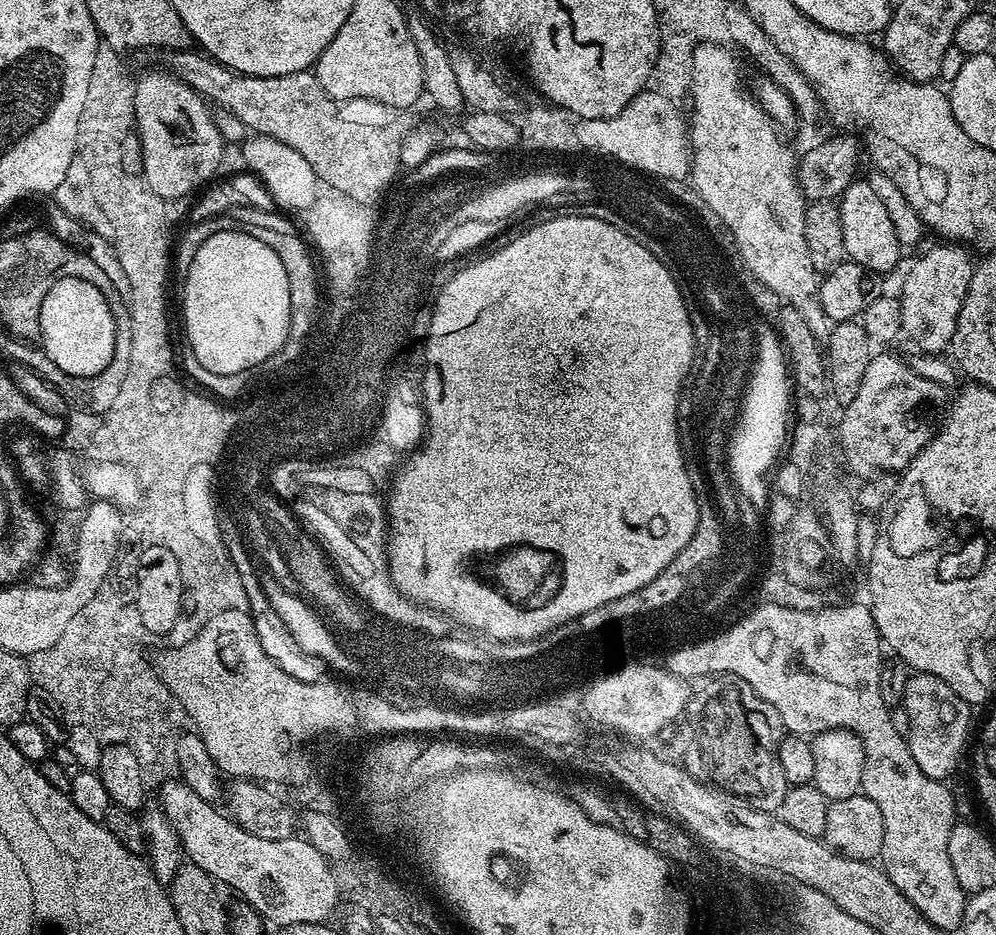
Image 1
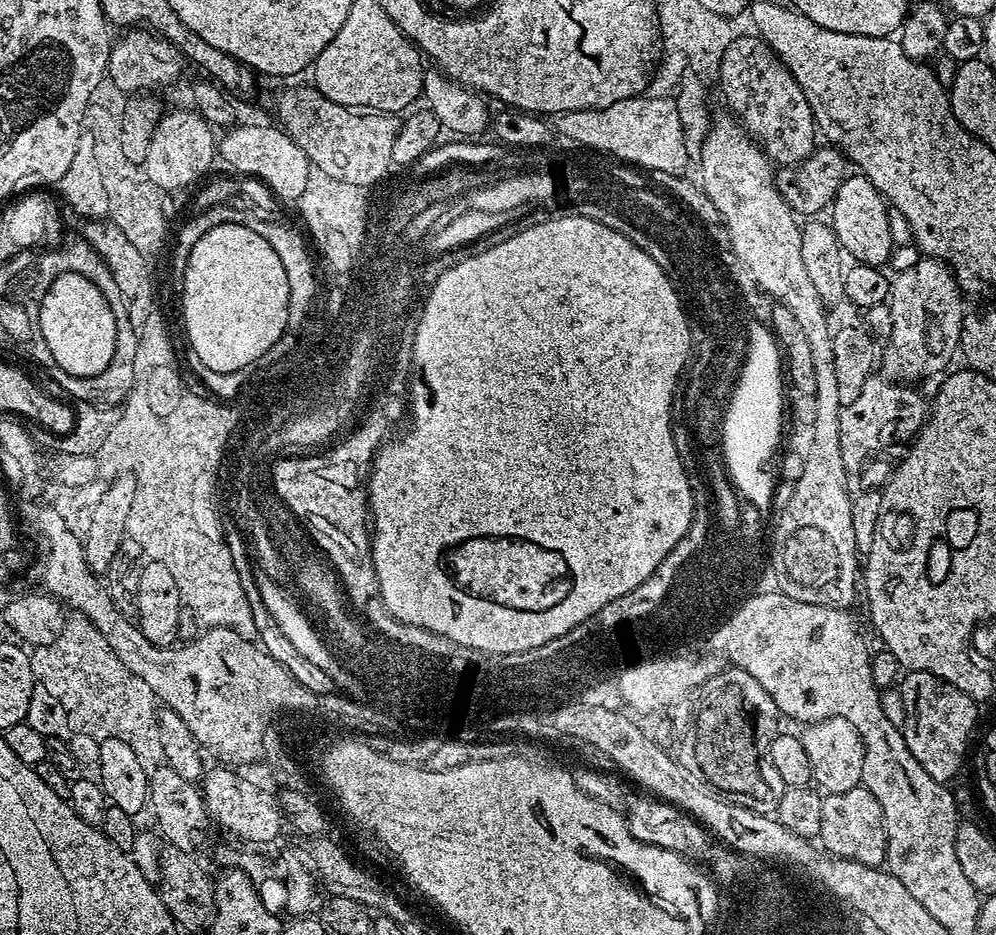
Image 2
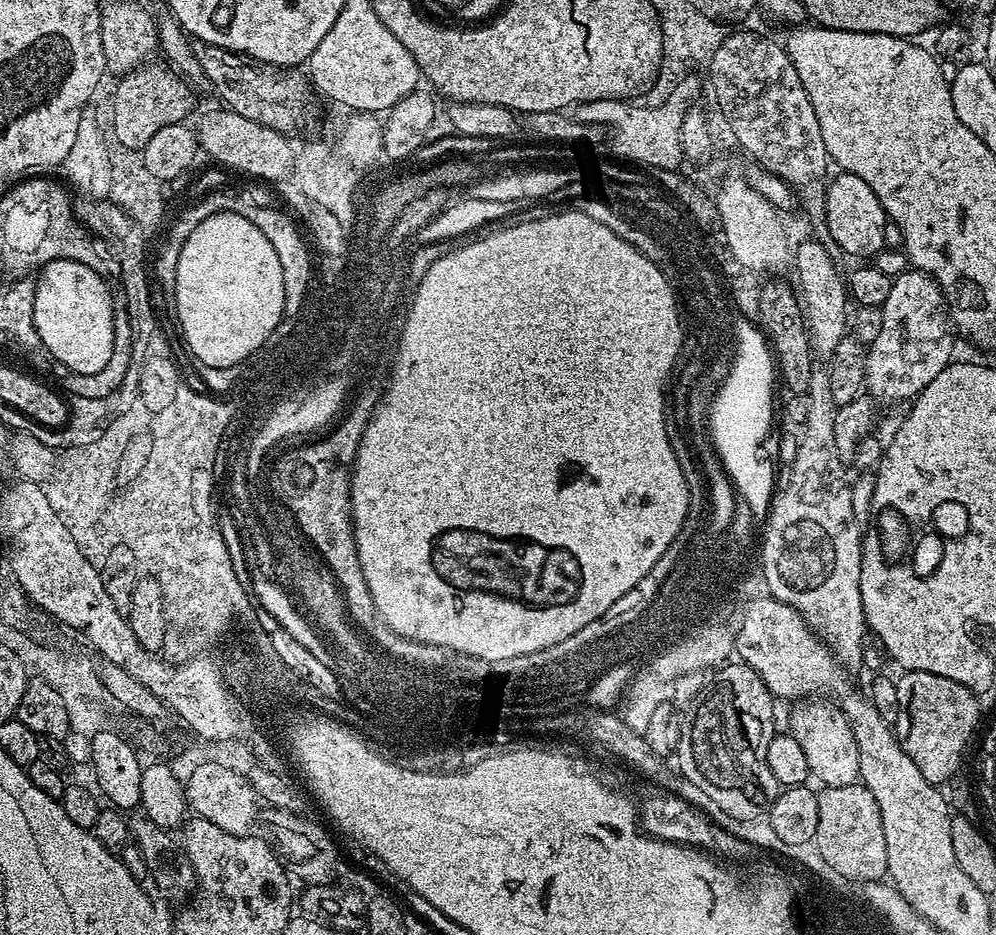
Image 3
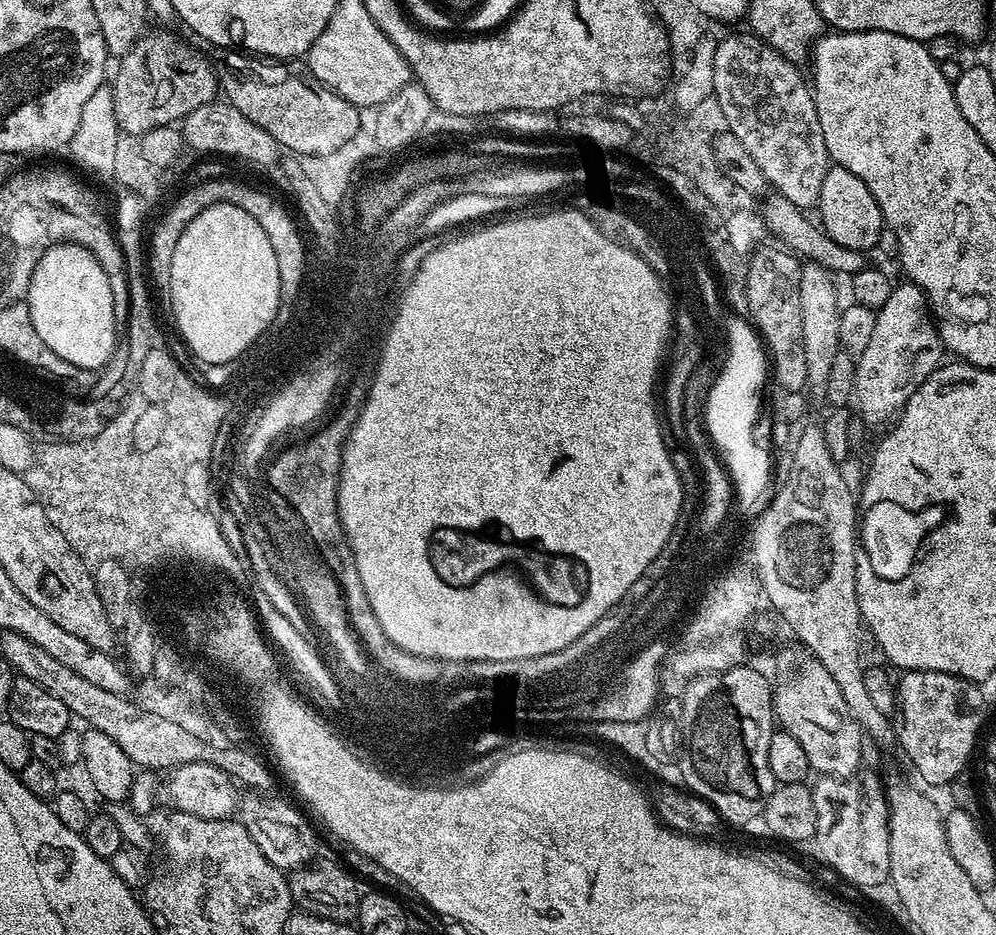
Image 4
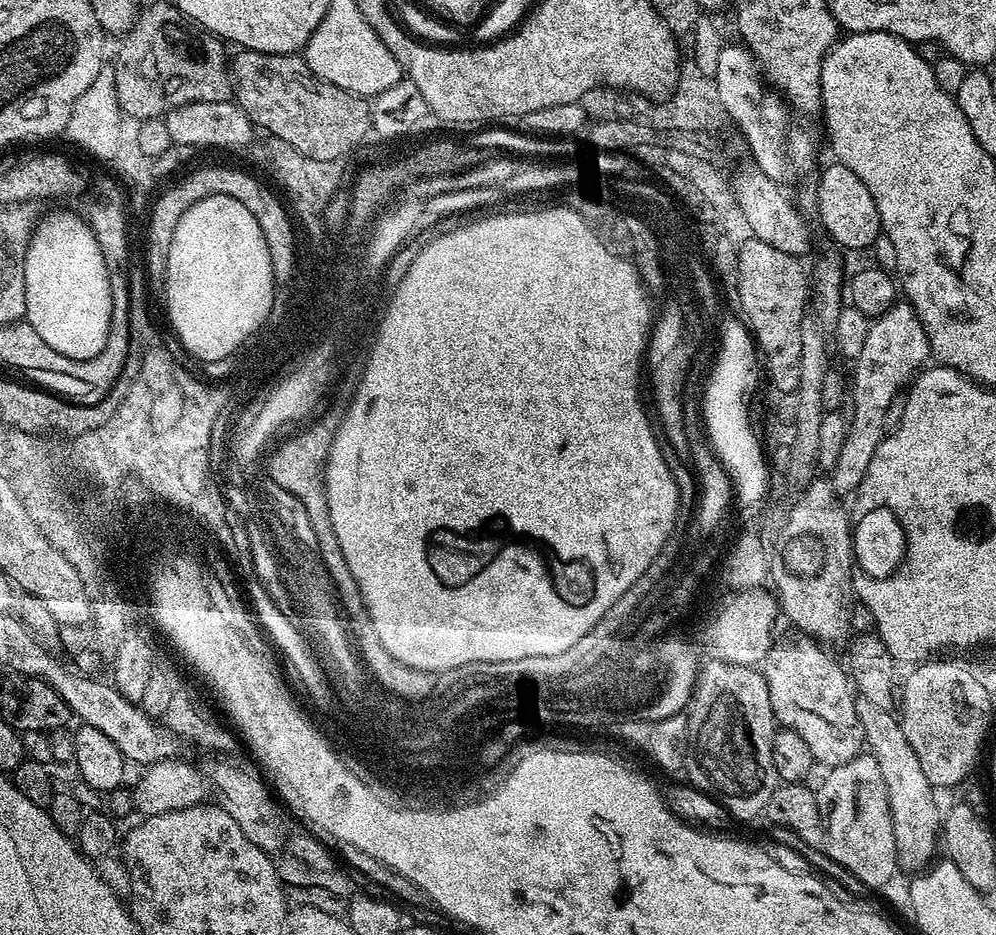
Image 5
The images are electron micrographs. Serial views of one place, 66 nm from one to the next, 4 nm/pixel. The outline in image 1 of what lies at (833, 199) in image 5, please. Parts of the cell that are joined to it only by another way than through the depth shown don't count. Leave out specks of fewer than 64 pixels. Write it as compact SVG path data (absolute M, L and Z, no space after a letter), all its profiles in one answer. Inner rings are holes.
M856 178L838 197L840 229L845 257L853 264L860 264L869 273L888 272L900 260L902 247L881 199L874 194L867 179Z

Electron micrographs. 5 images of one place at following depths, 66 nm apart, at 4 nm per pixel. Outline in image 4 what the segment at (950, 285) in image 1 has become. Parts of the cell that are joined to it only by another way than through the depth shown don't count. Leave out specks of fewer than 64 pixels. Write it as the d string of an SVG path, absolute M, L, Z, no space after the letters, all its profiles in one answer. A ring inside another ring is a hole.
M911 282L903 283L897 283L893 287L890 298L886 298L884 305L876 312L874 335L856 361L854 404L855 407L860 407L860 416L868 424L880 424L888 419L891 421L903 409L910 394L914 394L914 390L918 390L922 382L926 382L926 378L934 374L934 370L940 367L946 356L944 343L940 340L940 332L936 328L936 321L932 309L928 307L928 297L924 295L923 288Z

